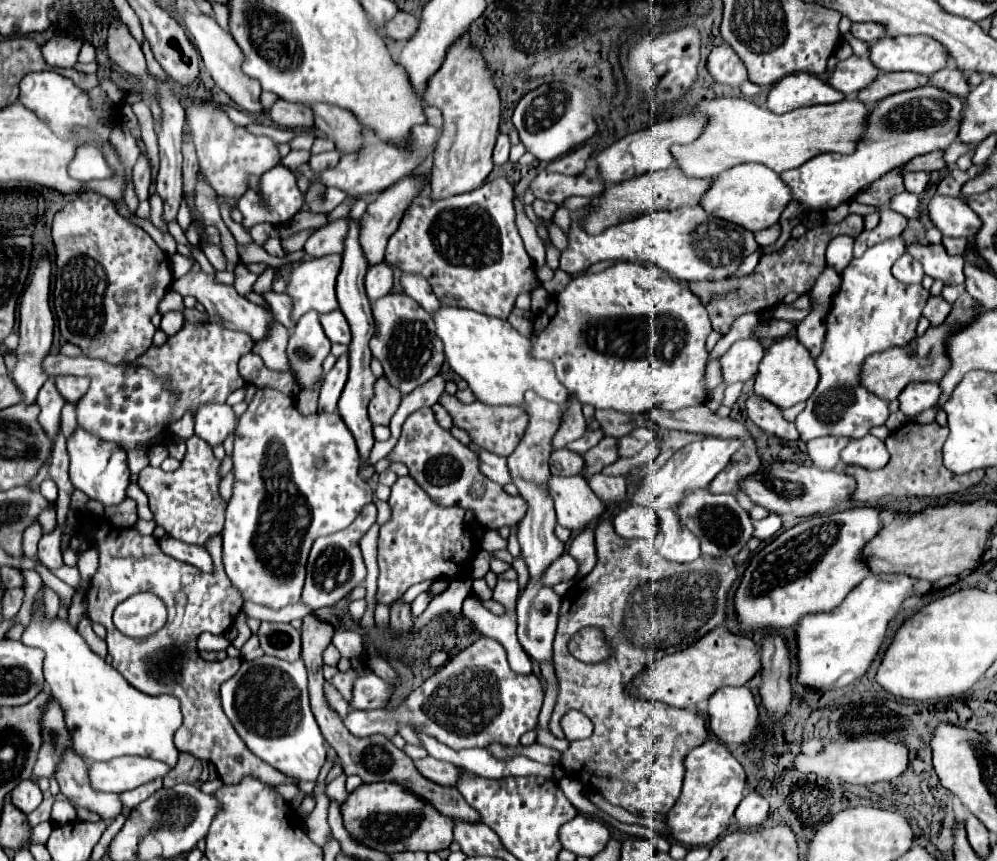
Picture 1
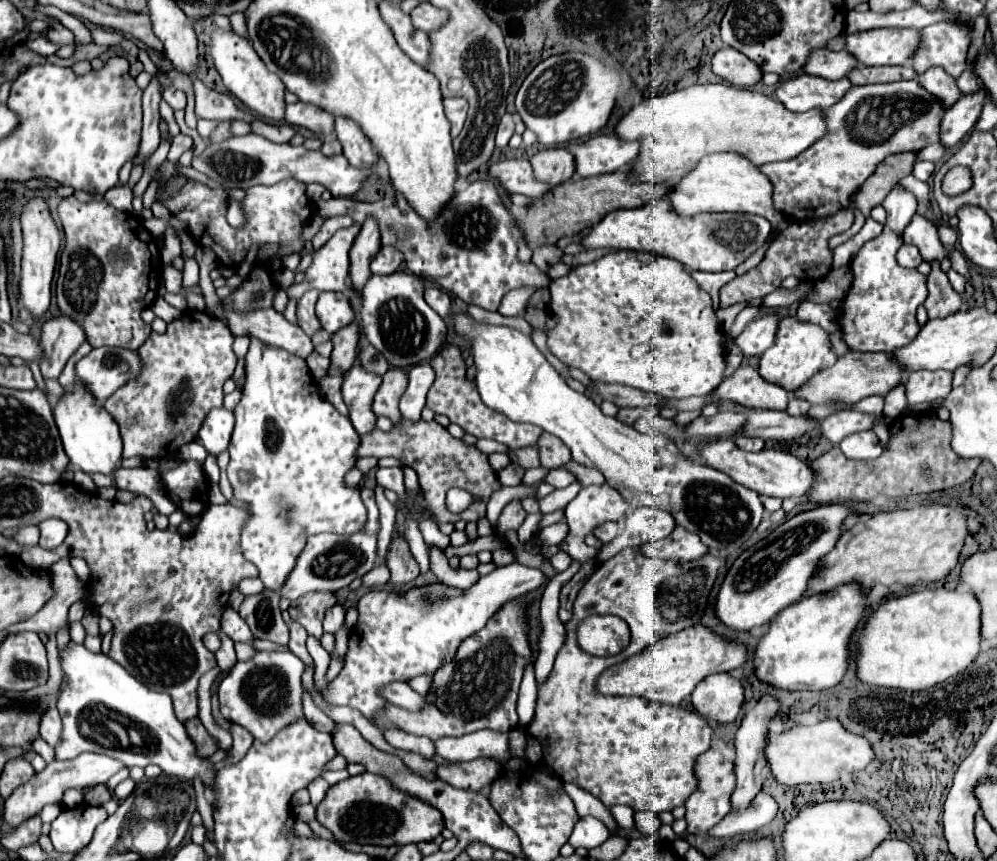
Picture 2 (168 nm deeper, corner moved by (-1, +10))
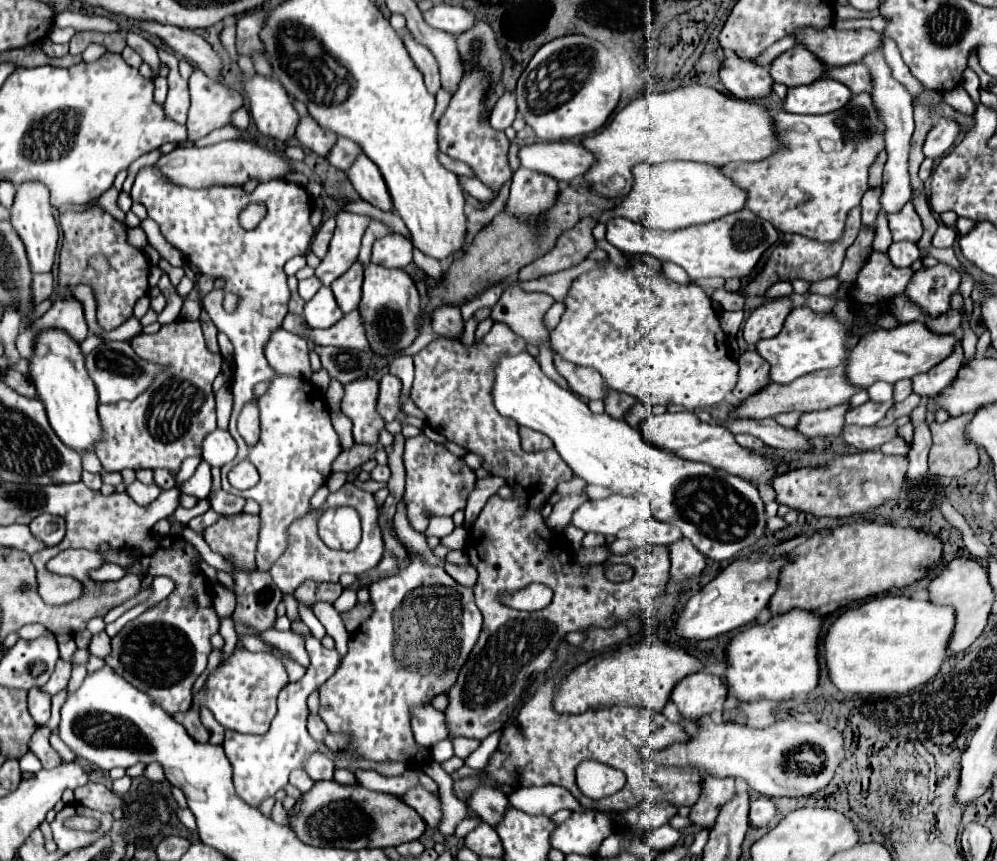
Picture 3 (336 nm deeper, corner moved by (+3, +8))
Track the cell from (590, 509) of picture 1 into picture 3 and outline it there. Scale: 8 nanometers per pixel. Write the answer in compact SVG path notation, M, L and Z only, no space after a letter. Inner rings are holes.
M611 495L599 501L585 501L579 509L575 509L571 517L571 525L589 533L601 535L617 535L623 527L631 525L637 519L639 501L635 497Z

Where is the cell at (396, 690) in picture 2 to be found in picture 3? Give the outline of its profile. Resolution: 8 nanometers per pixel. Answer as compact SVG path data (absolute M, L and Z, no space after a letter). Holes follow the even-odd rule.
M433 705L413 707L411 711L411 729L417 745L431 747L441 739L447 739L445 735L445 715L437 711Z

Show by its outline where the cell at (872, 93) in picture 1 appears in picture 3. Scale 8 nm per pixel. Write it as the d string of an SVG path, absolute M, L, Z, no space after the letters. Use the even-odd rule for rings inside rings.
M853 63L853 65L845 65L845 67L827 67L825 77L829 77L829 75L831 75L831 79L847 85L853 93L871 91L871 87L873 87L871 73L863 63Z

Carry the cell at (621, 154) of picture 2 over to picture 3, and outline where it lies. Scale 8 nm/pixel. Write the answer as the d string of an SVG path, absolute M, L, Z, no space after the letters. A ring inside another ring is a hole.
M575 141L533 143L519 149L521 167L553 175L557 181L571 183L581 179L597 161L595 153Z

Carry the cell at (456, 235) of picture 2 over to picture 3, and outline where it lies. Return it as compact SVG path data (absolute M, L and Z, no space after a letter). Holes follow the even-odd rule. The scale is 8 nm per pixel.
M371 219L365 235L363 235L363 245L361 245L361 253L359 253L359 261L363 265L369 265L369 255L371 255L371 247L377 239L381 239L383 235L391 235L393 229L389 225L385 225L383 221L379 219Z

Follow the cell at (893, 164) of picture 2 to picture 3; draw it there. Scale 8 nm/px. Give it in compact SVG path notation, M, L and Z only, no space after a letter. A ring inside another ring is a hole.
M881 151L881 155L877 155L873 167L869 169L869 189L877 189L881 185L881 177L883 177L883 165L887 161L887 155Z

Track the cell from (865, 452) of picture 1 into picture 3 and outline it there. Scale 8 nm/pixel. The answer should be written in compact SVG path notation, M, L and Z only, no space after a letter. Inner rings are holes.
M845 427L843 429L843 439L859 449L859 451L873 451L879 449L883 443L891 441L893 437L897 437L897 429L893 427Z

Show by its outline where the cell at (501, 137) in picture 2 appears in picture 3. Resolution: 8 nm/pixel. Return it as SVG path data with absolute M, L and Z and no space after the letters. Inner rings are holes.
M503 93L501 101L497 101L497 105L491 111L489 123L493 129L497 131L505 131L507 127L511 127L513 119L517 115L517 105L515 105L515 95L513 93Z

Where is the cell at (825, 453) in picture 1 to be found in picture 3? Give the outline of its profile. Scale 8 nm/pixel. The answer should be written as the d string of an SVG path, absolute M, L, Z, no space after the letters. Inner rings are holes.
M867 401L855 409L851 409L847 415L845 415L845 425L861 425L861 427L869 427L869 425L877 425L887 409L893 405L893 401L889 403L873 403L873 401Z

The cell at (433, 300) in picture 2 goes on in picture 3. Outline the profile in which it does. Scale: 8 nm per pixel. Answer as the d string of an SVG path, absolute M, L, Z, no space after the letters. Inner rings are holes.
M439 305L431 313L431 327L435 333L441 333L445 337L453 337L463 329L463 319L459 313L459 307L451 305Z

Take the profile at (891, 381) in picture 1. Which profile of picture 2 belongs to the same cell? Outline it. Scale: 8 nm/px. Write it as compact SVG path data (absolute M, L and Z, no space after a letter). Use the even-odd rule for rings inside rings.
M849 351L839 361L823 369L821 373L815 373L801 389L793 391L793 397L805 399L811 405L823 405L829 401L835 403L857 403L869 395L887 395L895 385L901 383L901 365L893 361L891 355L885 353L861 353L861 351Z

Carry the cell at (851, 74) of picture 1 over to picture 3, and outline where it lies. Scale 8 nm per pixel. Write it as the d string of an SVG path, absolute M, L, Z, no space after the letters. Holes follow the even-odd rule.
M795 47L779 55L771 65L771 77L787 87L807 85L825 75L825 65L805 47Z

